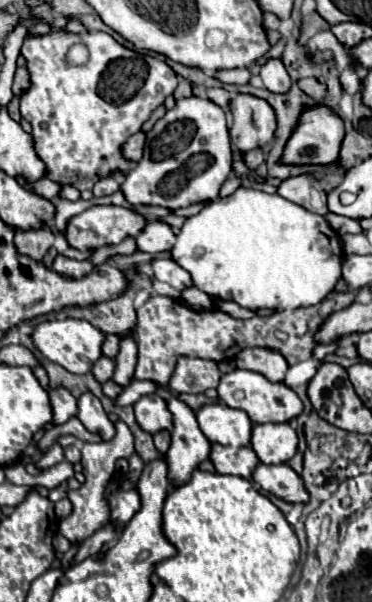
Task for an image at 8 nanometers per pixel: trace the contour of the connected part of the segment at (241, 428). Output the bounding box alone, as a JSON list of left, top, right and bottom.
[197,403,251,447]

